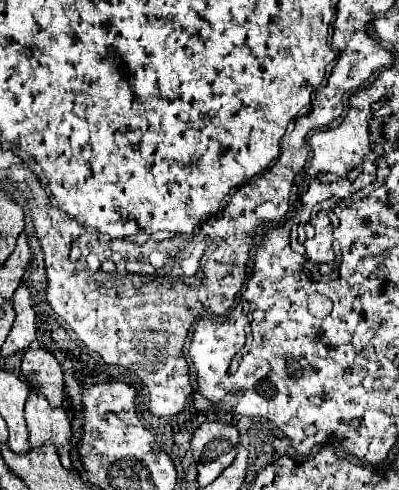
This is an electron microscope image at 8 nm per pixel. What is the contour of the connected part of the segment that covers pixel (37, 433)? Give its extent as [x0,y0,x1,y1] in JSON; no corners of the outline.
[25,385,71,467]

